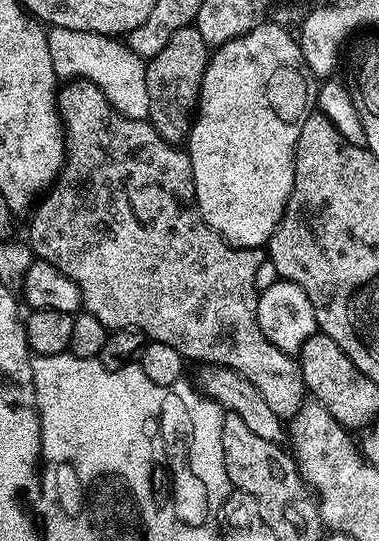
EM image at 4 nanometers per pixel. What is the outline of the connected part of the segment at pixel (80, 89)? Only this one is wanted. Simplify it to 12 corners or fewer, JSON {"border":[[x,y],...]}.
{"border":[[90,81],[27,244],[106,330],[243,375],[300,360],[257,318],[262,250],[196,209],[188,152]]}

